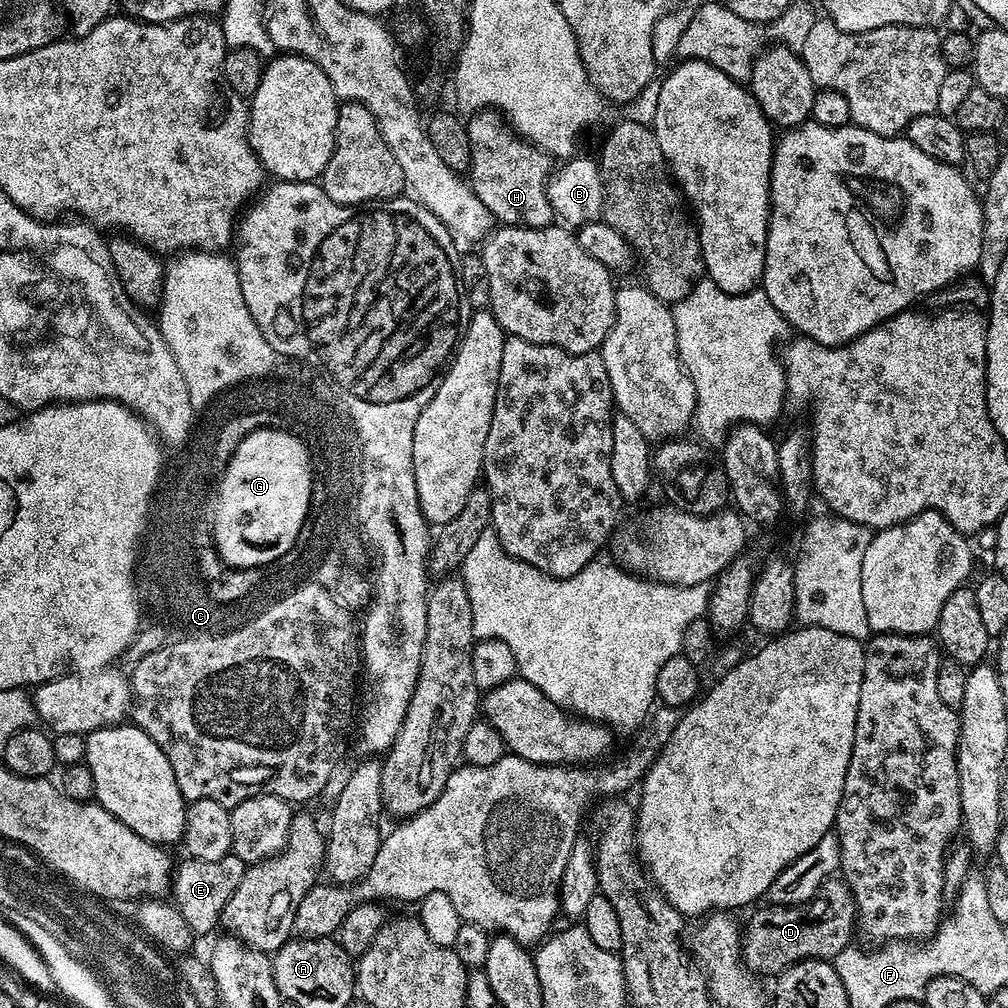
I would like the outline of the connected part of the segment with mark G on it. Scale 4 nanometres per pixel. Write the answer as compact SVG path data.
M260 428L257 432L251 432L245 440L240 441L240 445L233 452L233 456L228 460L223 471L219 473L220 481L216 484L216 501L210 507L211 517L211 538L214 545L214 552L217 552L225 560L229 569L258 568L264 564L272 563L282 554L286 554L298 538L299 531L304 527L305 521L309 519L308 508L312 504L312 482L314 479L314 465L310 459L310 449L308 445L293 431L283 428Z

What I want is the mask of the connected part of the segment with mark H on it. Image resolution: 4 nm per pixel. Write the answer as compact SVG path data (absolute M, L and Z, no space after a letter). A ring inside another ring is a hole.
M481 110L466 120L469 136L469 166L466 171L474 194L490 210L493 221L513 228L546 228L553 223L548 201L550 157L534 144L529 144L494 110Z

